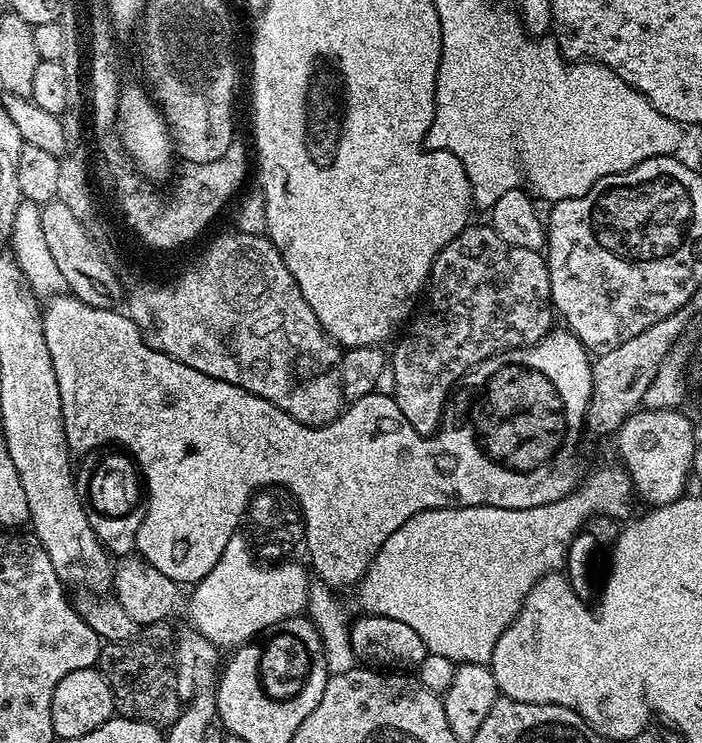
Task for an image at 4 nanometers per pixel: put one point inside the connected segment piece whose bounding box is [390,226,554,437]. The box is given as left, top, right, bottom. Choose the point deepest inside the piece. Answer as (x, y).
(484, 296)

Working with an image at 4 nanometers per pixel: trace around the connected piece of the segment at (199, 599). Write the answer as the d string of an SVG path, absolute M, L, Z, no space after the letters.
M243 534L232 536L214 570L191 589L192 597L188 600L191 627L217 649L235 650L257 634L271 629L273 624L287 620L289 616L301 615L308 606L310 572L305 565L304 569L300 564L284 563L288 562L261 562Z

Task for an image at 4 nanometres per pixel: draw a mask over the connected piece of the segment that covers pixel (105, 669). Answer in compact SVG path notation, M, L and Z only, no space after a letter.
M168 622L146 624L140 635L133 640L117 644L105 643L101 647L98 671L110 686L116 716L125 716L127 720L145 720L157 726L172 725L179 718L182 701L176 689L176 641L170 625Z

